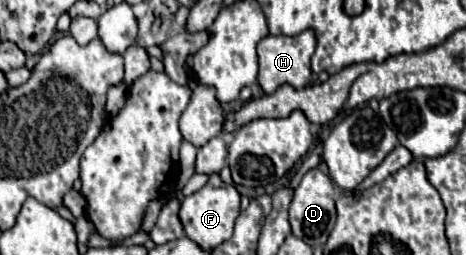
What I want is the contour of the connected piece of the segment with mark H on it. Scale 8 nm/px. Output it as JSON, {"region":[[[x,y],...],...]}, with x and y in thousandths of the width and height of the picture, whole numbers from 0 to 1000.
{"region":[[[648,122],[644,137],[614,145],[614,137],[571,137],[554,169],[554,231],[558,231],[558,278],[554,278],[554,325],[567,349],[567,365],[588,365],[601,333],[618,325],[635,349],[648,349],[665,318],[665,224],[674,208],[678,153],[674,122]]]}

